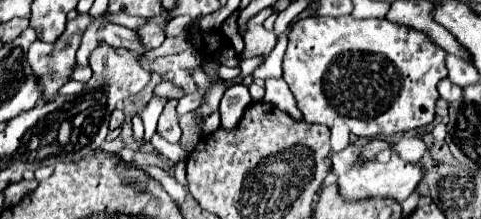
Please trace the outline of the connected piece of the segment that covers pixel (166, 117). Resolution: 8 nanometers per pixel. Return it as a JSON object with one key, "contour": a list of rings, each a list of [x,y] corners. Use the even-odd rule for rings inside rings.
{"contour":[[[171,99],[161,117],[159,117],[159,125],[157,131],[171,143],[179,143],[181,139],[181,127],[179,127],[179,115],[177,115],[177,99]]]}

